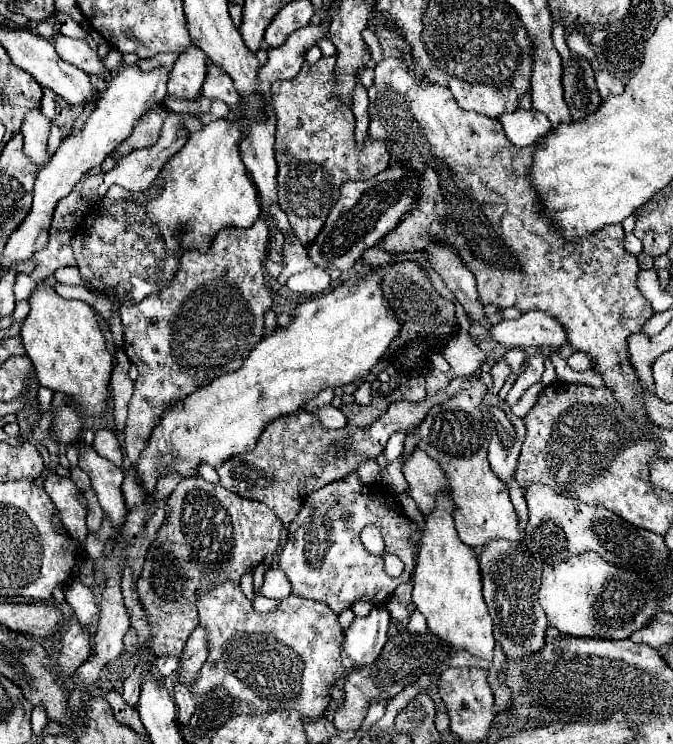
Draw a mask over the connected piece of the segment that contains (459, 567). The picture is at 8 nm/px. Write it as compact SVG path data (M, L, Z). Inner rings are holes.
M438 491L440 497L436 499L436 507L430 515L424 517L424 533L418 543L418 553L416 553L416 567L414 567L414 589L412 589L412 603L416 609L426 617L428 629L450 643L456 651L470 651L472 655L478 655L482 659L492 661L492 649L494 649L494 637L492 637L492 619L488 615L484 597L482 597L482 575L478 571L478 555L474 553L472 547L466 547L456 533L454 527L454 501L450 493Z

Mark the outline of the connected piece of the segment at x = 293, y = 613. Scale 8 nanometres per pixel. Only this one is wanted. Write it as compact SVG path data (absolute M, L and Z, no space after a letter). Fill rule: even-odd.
M224 581L216 589L200 593L198 613L200 625L204 625L208 631L208 659L200 671L200 679L190 687L194 693L208 693L214 685L222 685L234 699L236 713L268 713L288 707L296 709L300 717L306 719L318 717L328 709L330 685L342 677L344 669L340 663L342 627L338 623L338 615L326 603L292 593L278 605L276 611L264 615L254 611L252 603L236 583Z

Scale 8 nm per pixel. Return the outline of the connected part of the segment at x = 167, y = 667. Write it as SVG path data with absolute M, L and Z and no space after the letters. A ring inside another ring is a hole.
M160 657L160 659L156 659L156 669L158 669L160 675L168 677L168 675L172 675L176 671L178 663L180 663L178 657Z

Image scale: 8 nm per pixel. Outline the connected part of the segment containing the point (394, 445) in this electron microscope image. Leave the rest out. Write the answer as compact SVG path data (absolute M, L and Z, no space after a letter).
M398 431L398 433L394 433L394 435L390 437L388 447L386 447L386 451L384 451L384 455L386 455L388 463L390 463L390 461L396 461L396 459L402 455L404 439L406 439L406 431Z

